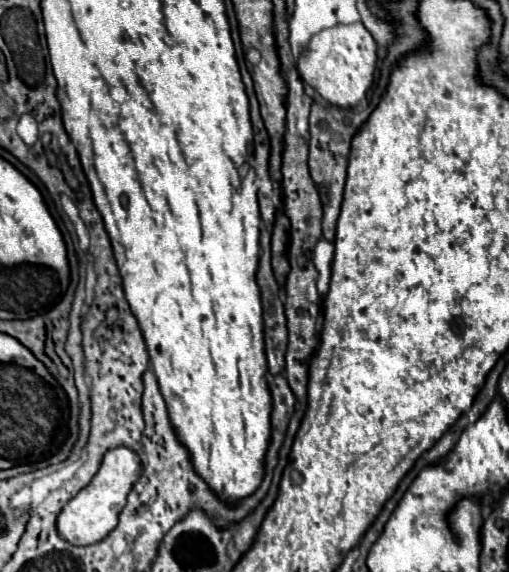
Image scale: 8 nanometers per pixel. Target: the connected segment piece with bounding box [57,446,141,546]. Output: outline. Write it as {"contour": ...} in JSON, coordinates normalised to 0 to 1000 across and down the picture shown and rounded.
{"contour":[[[246,780],[210,787],[202,797],[202,811],[187,829],[187,836],[179,839],[179,846],[167,850],[116,899],[112,909],[116,934],[147,955],[175,955],[202,944],[230,920],[234,899],[250,878],[250,864],[273,832],[277,832],[277,801],[261,787]]]}

